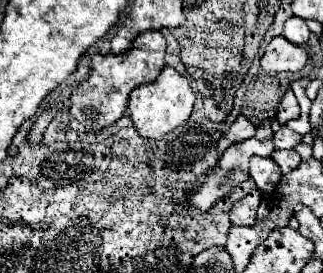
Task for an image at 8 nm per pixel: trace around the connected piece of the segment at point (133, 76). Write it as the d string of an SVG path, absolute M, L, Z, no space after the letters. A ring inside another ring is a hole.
M147 31L135 37L133 47L123 55L105 55L109 59L97 59L101 55L93 55L93 71L87 81L83 81L77 91L71 95L71 107L69 113L79 121L91 125L91 129L103 129L113 125L117 119L121 119L127 113L127 97L129 93L145 83L153 83L161 69L165 67L165 37L159 31ZM93 89L93 97L91 91Z

